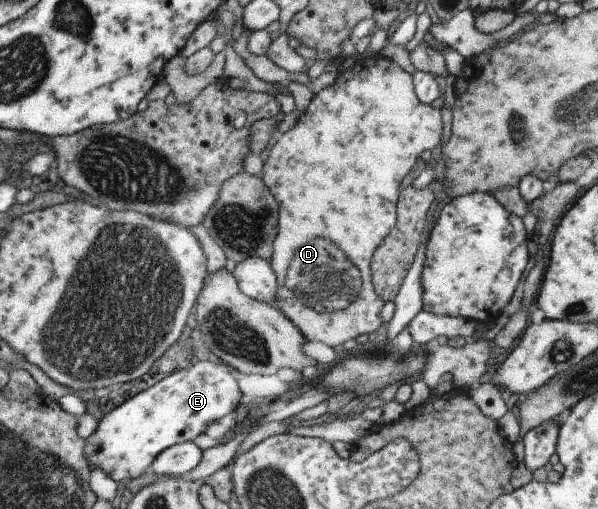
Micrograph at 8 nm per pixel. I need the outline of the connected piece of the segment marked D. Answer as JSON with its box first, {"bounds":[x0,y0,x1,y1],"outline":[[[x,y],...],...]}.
{"bounds":[263,56,442,350],"outline":[[[382,56],[364,58],[356,62],[344,72],[338,73],[338,78],[333,85],[322,89],[316,94],[310,106],[302,114],[301,119],[294,128],[283,134],[281,139],[272,148],[269,159],[266,161],[263,179],[266,181],[272,194],[276,195],[280,202],[281,219],[280,234],[275,242],[275,255],[272,260],[276,274],[279,276],[280,288],[278,290],[278,307],[285,312],[301,329],[310,340],[318,340],[330,344],[337,350],[342,345],[356,341],[362,334],[369,334],[372,338],[381,337],[388,327],[387,322],[382,322],[382,312],[386,308],[386,300],[378,294],[373,279],[373,258],[378,248],[385,243],[388,235],[396,228],[399,221],[399,204],[402,196],[402,180],[416,164],[418,156],[424,150],[434,151],[434,146],[440,142],[442,134],[442,114],[438,106],[434,104],[422,104],[416,98],[412,88],[412,76],[402,70],[400,61],[388,59]]]}

